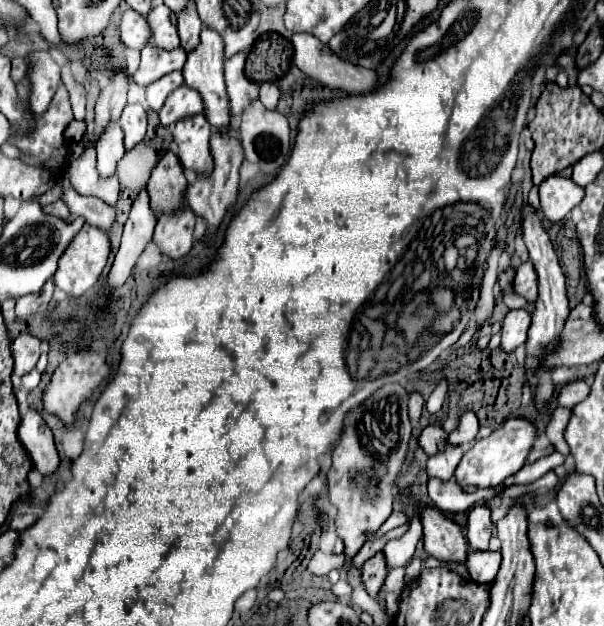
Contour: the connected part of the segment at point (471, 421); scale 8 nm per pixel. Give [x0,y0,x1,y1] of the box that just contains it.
[449,411,479,445]

